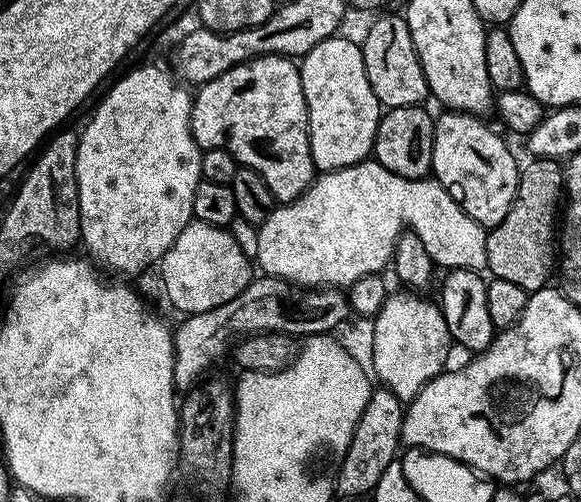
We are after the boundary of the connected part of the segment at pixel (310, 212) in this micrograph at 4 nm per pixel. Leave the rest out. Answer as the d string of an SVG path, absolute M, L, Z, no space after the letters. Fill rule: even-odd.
M366 160L347 168L326 170L318 173L314 177L312 184L296 200L274 205L271 216L267 216L264 224L257 227L257 231L259 232L259 252L257 253L255 262L259 270L259 265L261 265L260 273L270 278L281 278L284 282L292 282L293 285L302 288L347 288L355 280L359 280L363 276L381 274L384 271L384 266L386 269L392 263L393 249L397 243L398 236L402 230L410 225L409 186L411 186L410 179L403 176L395 176L395 172L387 172L387 168L383 168L375 160Z

